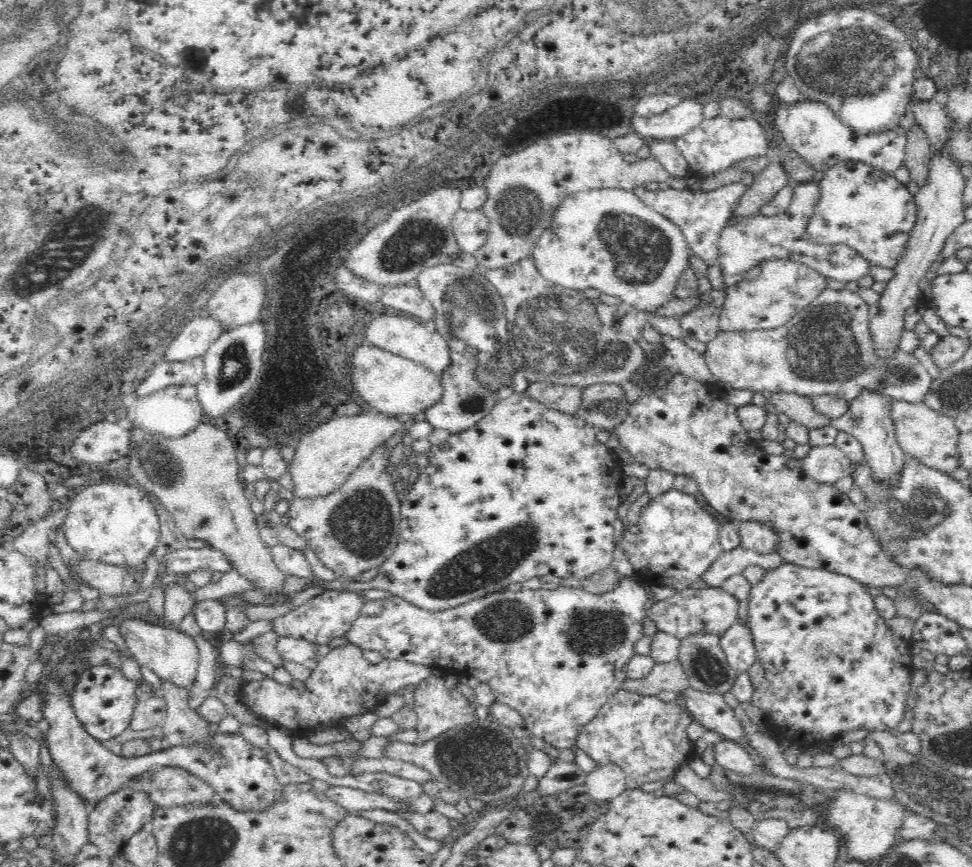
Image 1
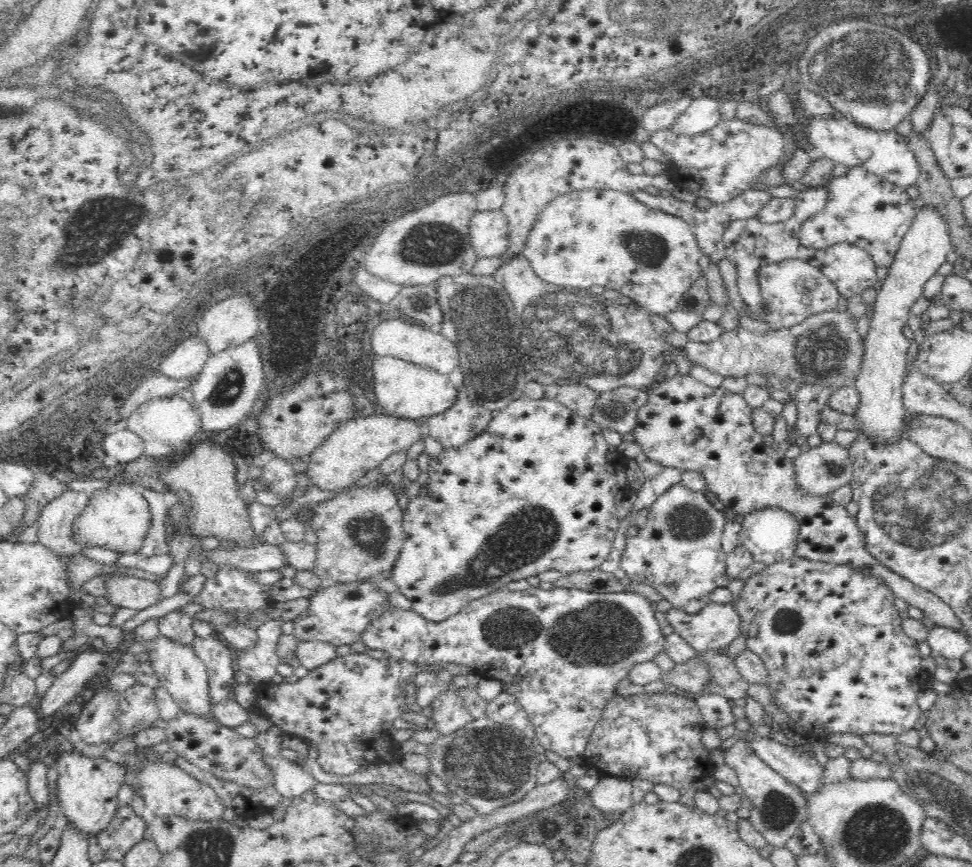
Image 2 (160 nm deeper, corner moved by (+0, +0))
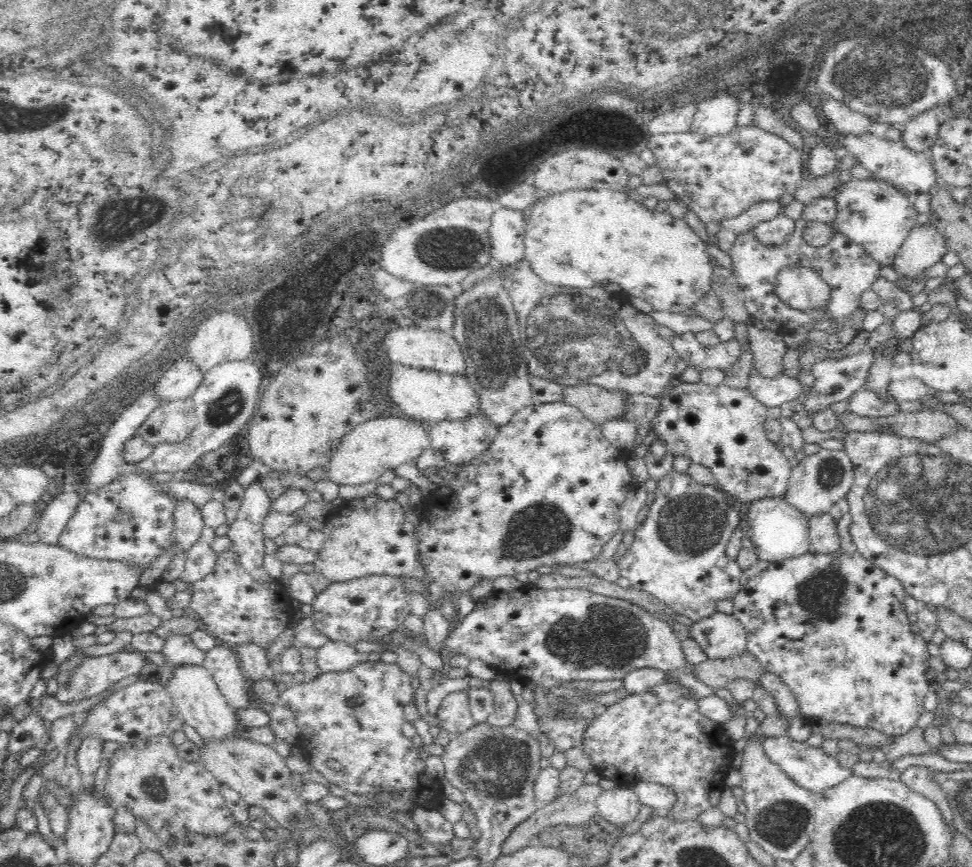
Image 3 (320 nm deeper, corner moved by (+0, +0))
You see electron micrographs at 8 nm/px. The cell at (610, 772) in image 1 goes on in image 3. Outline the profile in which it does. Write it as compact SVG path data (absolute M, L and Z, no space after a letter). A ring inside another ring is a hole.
M628 786L604 790L597 800L597 814L614 827L627 827L635 823L640 814L639 796Z

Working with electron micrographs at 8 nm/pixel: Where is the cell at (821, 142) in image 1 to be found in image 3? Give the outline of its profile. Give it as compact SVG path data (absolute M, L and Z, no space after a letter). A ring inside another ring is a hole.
M840 133L838 139L842 149L854 155L858 162L878 179L887 181L896 187L907 189L912 195L930 193L939 180L937 172L934 170L933 156L930 150L914 152L901 139L890 141L885 137L876 137L872 133L862 134L862 136Z

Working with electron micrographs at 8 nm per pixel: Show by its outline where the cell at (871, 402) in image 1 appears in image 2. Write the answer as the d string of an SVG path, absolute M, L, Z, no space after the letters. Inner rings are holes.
M926 205L917 214L910 226L909 232L904 236L893 264L889 267L888 277L883 280L883 285L877 293L873 306L873 316L870 329L865 340L865 353L863 354L861 369L855 380L855 387L860 395L858 410L854 417L860 423L860 432L882 443L896 443L904 438L903 420L908 412L905 410L902 398L902 384L906 375L908 363L908 347L911 344L904 334L906 323L910 318L910 307L922 296L924 284L930 277L937 274L937 270L946 262L948 253L952 251L952 240L948 231L946 219L936 211L936 207Z

